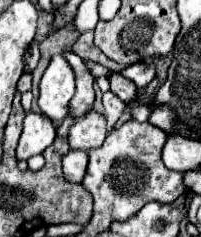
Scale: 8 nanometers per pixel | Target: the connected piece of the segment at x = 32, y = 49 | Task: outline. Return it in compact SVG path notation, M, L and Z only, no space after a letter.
M33 41L29 48L27 48L27 52L25 53L25 68L24 72L33 72L36 68L40 59L40 49L39 44Z

